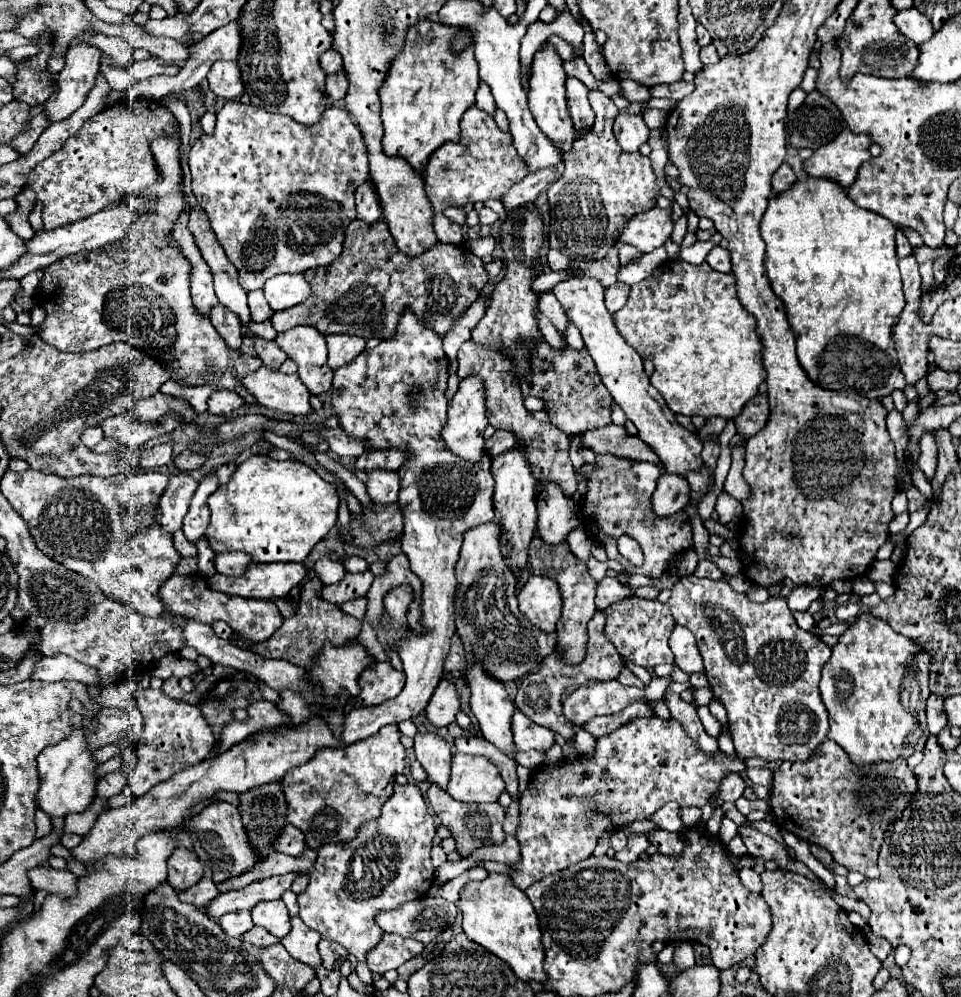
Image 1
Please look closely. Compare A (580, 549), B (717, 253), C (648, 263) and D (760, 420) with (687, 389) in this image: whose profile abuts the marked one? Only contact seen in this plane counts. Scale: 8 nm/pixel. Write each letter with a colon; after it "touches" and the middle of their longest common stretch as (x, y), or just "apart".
A: apart
B: touches (715, 269)
C: touches (650, 272)
D: touches (745, 405)

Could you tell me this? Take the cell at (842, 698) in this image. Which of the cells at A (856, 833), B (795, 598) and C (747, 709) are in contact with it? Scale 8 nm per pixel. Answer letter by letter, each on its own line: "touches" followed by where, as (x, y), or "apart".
A: touches (864, 764)
B: apart
C: touches (820, 694)

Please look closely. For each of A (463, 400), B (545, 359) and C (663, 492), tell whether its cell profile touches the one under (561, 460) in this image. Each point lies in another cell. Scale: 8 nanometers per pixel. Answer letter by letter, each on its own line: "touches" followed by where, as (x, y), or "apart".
A: touches (484, 392)
B: touches (558, 428)
C: apart

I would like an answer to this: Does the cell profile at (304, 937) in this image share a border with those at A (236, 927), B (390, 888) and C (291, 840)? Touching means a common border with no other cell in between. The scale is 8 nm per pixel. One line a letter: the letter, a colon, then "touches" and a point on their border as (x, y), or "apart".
A: apart
B: touches (309, 927)
C: apart

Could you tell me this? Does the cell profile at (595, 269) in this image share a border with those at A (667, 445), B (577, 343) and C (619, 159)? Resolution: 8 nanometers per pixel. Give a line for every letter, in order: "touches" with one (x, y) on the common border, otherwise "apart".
A: touches (595, 278)
B: apart
C: touches (595, 259)

